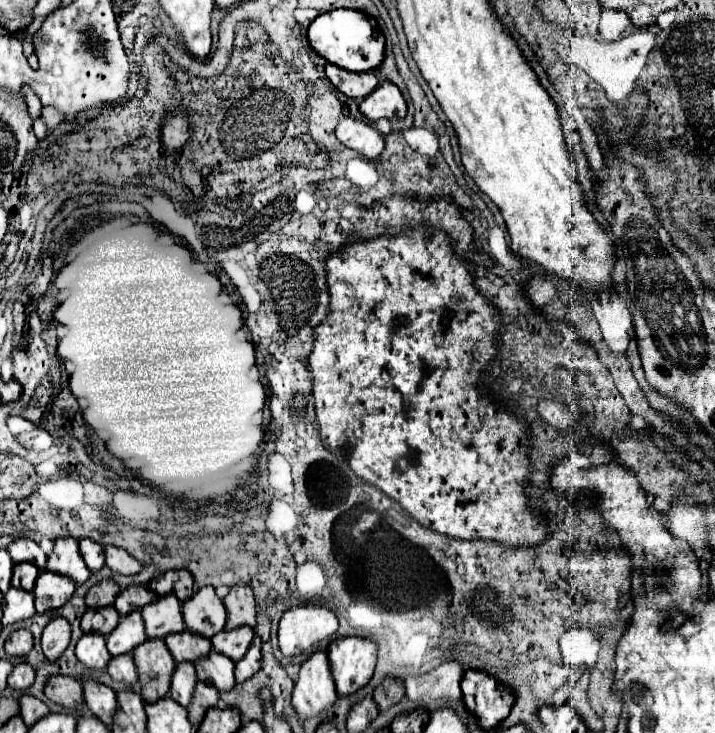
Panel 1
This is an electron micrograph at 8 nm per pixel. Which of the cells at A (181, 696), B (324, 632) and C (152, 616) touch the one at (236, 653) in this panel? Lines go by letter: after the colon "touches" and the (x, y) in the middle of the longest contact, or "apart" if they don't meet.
A: apart
B: apart
C: apart

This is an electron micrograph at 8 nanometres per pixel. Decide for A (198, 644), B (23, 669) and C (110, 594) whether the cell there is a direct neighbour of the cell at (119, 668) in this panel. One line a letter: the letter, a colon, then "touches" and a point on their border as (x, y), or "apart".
A: apart
B: apart
C: apart

